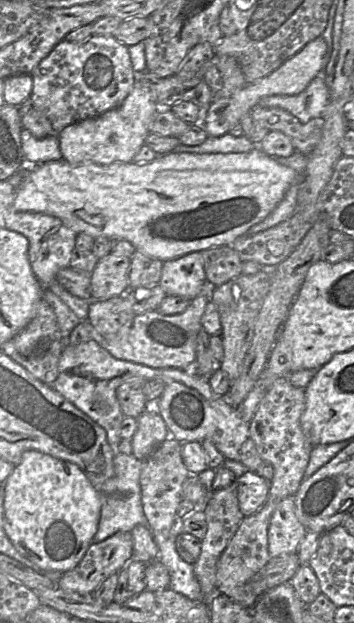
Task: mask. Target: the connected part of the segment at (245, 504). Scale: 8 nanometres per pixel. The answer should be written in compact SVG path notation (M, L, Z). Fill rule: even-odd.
M248 471L236 479L240 511L247 517L255 514L267 501L270 481Z

